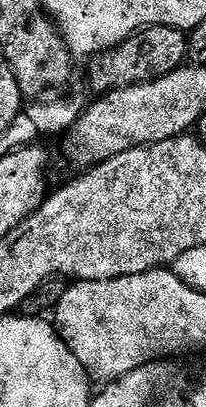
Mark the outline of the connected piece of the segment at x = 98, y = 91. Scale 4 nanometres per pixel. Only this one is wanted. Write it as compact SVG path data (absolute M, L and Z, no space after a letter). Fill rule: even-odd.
M147 26L125 42L119 43L114 50L105 50L102 54L93 55L88 63L89 86L94 90L94 95L100 96L124 86L159 80L159 76L167 76L167 72L175 72L186 65L188 56L189 40L186 31L170 26Z

